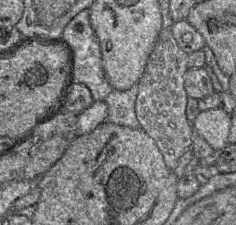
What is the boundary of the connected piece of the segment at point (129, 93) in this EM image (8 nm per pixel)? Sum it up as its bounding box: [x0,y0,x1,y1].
[106,83,140,129]

